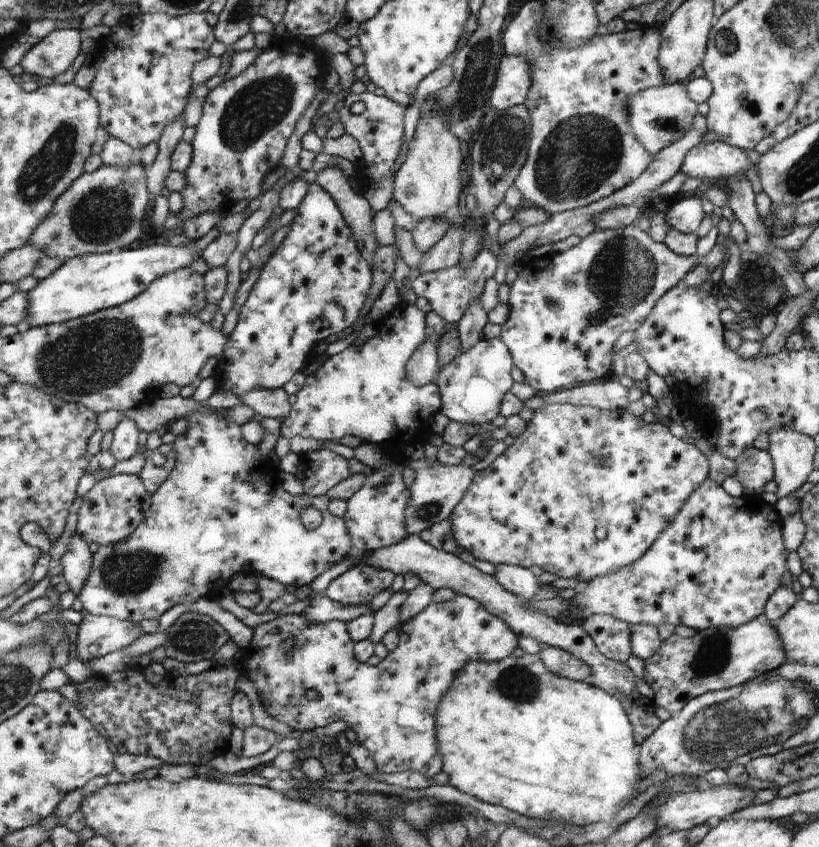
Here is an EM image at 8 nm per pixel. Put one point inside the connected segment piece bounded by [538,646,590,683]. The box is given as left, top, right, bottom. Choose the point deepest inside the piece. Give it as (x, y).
(561, 662)

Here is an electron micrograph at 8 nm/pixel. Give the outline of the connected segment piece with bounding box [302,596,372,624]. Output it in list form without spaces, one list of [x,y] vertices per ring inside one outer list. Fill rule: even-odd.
[[[327,597],[313,598],[309,606],[302,612],[307,623],[328,623],[341,621],[346,624],[355,620],[358,616],[372,613],[368,605],[358,607],[342,607],[342,604],[329,600]]]

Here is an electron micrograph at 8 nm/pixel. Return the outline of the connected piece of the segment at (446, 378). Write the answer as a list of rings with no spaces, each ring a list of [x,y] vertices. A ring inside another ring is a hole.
[[[433,311],[427,314],[426,338],[407,364],[407,378],[420,387],[435,383],[441,395],[441,413],[450,421],[472,426],[492,423],[492,420],[499,416],[504,394],[511,391],[515,385],[511,378],[512,368],[515,366],[514,356],[499,337],[482,338],[472,349],[457,355],[450,364],[440,366],[437,348],[448,328],[448,324],[438,314]]]

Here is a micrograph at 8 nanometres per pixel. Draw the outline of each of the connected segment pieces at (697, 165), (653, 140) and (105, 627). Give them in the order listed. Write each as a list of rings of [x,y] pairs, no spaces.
[[[701,142],[684,158],[681,172],[694,179],[730,179],[752,168],[746,152],[724,142]]]
[[[667,83],[633,95],[627,100],[627,114],[633,134],[652,155],[656,155],[670,144],[680,140],[688,130],[693,128],[692,120],[696,116],[696,102],[688,98],[685,83]]]
[[[88,613],[80,625],[78,658],[88,663],[112,652],[122,653],[124,648],[132,646],[144,635],[144,630],[137,621]]]

